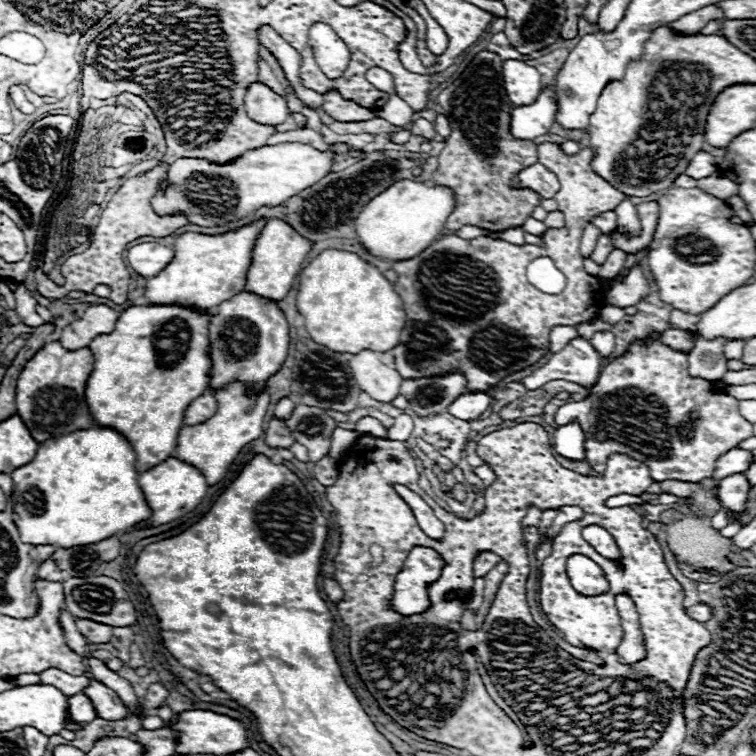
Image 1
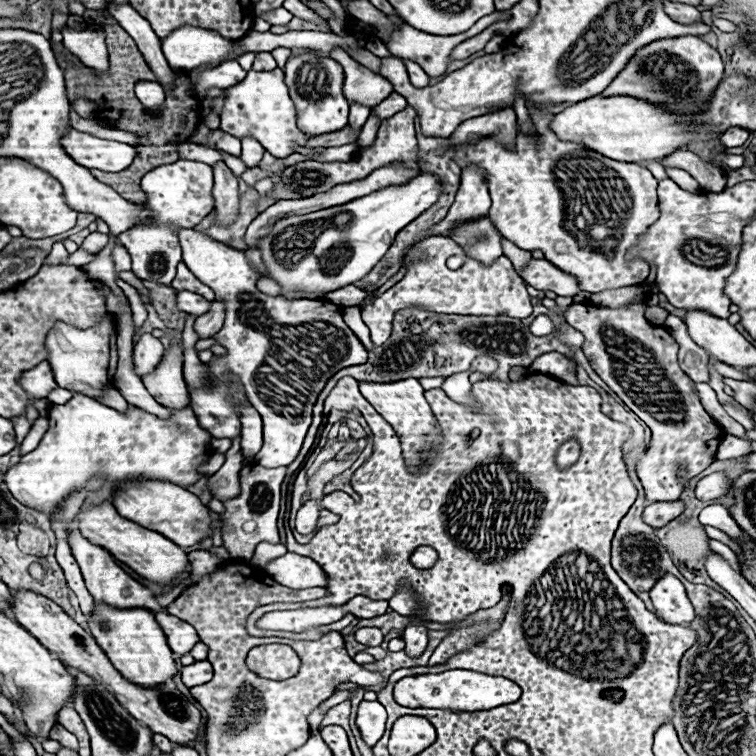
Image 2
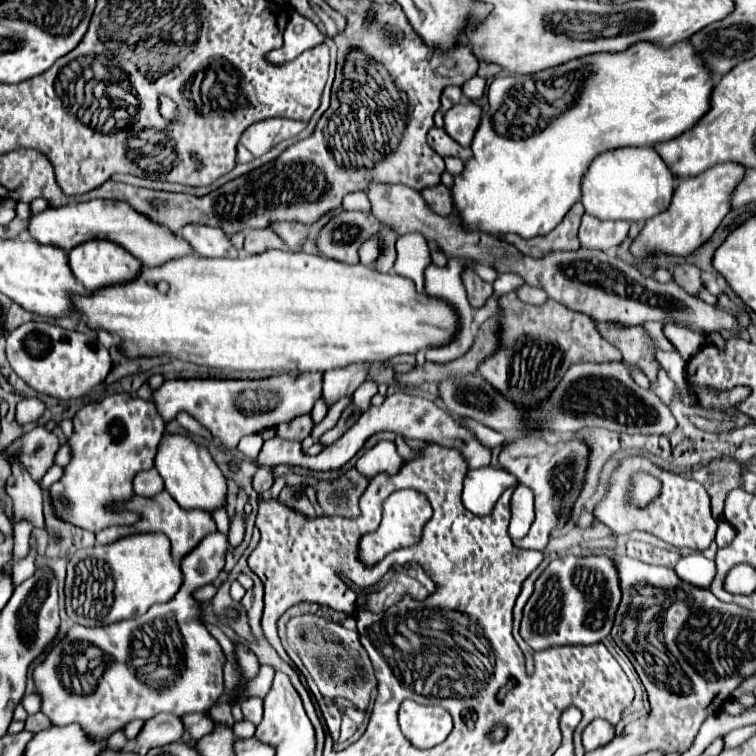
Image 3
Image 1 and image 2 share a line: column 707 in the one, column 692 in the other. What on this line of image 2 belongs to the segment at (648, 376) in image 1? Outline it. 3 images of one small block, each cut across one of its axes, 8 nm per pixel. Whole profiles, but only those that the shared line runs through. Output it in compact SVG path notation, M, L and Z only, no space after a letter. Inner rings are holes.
M640 284L604 290L592 294L588 298L590 304L572 302L562 316L574 330L582 332L582 350L596 374L652 430L650 446L638 460L636 470L646 490L648 502L670 502L680 498L684 484L690 478L714 462L716 448L722 442L724 432L720 424L716 424L716 420L702 408L694 382L680 370L676 362L678 342L670 336L668 330L652 326L642 316L642 310L646 308L646 296L648 294ZM630 302L632 306L628 306ZM680 470L684 470L684 476L678 476Z

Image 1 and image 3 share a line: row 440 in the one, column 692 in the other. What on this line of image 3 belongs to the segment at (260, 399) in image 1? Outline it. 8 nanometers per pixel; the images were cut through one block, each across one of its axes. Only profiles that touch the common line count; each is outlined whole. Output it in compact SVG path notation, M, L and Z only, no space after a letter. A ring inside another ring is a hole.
M716 164L694 178L680 180L670 208L646 222L642 234L632 242L630 252L636 258L646 258L650 252L668 252L678 256L688 256L694 252L714 234L722 218L730 212L734 188L744 178L744 172L746 168L742 168L742 164Z

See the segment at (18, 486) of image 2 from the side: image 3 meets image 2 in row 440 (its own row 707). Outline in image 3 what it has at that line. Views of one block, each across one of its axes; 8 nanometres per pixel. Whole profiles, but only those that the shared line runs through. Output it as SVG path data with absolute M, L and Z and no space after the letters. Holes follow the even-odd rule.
M214 532L206 536L186 556L186 560L182 560L184 584L178 590L178 594L166 604L152 606L144 616L110 624L104 628L86 628L78 624L72 626L68 634L62 638L62 642L56 644L46 656L46 660L40 662L32 672L34 688L36 688L36 694L40 694L40 702L42 702L40 706L42 714L46 714L54 726L66 726L66 724L78 722L88 732L88 736L92 736L94 740L106 742L112 732L120 730L122 726L126 726L128 722L136 718L148 720L160 712L172 712L178 718L192 712L208 712L224 690L222 668L224 668L226 656L220 650L218 640L202 624L200 602L194 600L192 594L198 588L216 580L216 576L224 568L224 556L228 548L230 548L228 534Z

